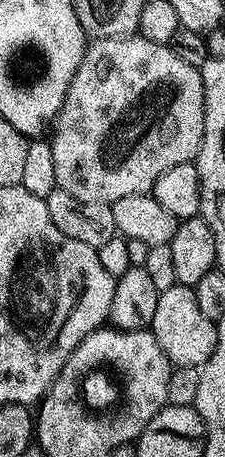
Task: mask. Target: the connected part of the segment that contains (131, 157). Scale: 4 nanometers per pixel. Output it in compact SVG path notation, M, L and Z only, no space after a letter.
M139 36L97 38L87 43L82 64L78 68L78 72L74 72L74 80L68 89L64 107L56 115L54 125L56 125L56 135L51 135L50 141L54 152L56 184L59 189L70 192L70 196L78 196L78 200L98 200L109 204L122 200L122 196L146 194L151 191L158 176L162 176L162 172L167 172L169 168L175 168L177 164L191 162L200 153L204 135L204 81L199 69L185 64L172 51L171 45L154 44L154 40L146 40Z

